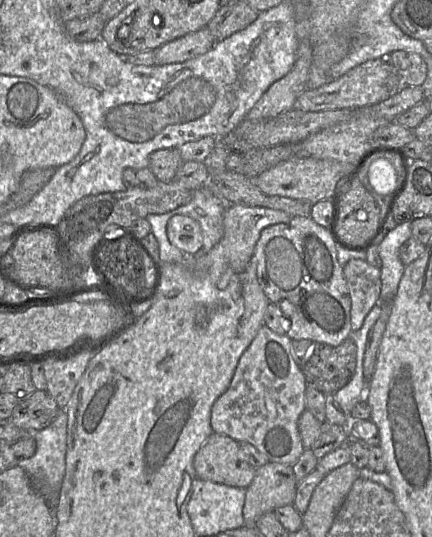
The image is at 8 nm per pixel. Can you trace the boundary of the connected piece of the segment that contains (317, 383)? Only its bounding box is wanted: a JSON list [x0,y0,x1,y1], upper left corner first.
[301,338,356,395]

